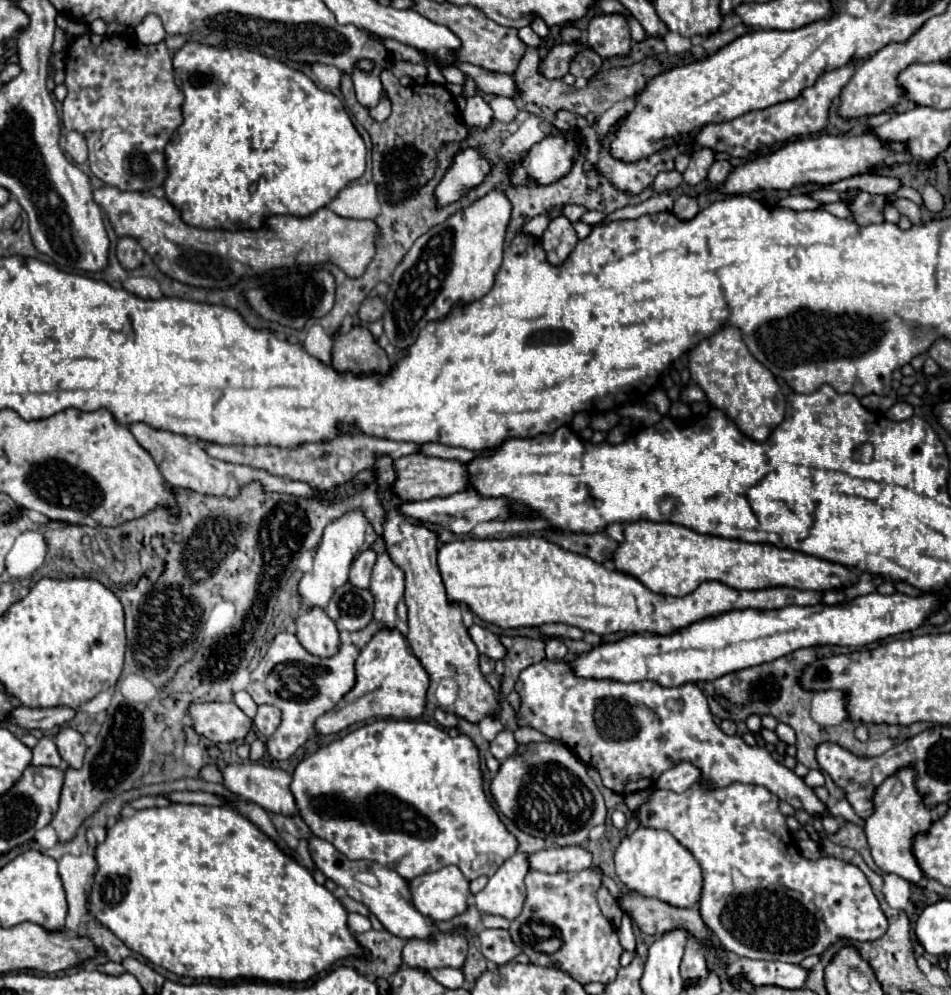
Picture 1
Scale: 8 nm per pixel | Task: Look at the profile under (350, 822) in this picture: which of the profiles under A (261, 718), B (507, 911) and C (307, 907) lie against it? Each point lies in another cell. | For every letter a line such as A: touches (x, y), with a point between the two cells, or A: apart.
A: apart
B: touches (501, 864)
C: apart

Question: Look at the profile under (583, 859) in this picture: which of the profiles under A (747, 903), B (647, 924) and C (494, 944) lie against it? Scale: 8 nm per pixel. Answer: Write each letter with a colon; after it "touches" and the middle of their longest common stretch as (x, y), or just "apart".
A: apart
B: apart
C: apart

